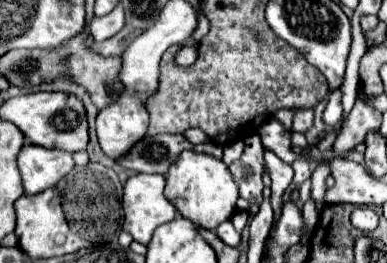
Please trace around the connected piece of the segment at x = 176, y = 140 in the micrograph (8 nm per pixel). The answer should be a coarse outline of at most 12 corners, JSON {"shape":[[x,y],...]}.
{"shape":[[183,134],[139,140],[119,164],[165,174],[183,150],[223,156],[215,142],[191,144]]}

